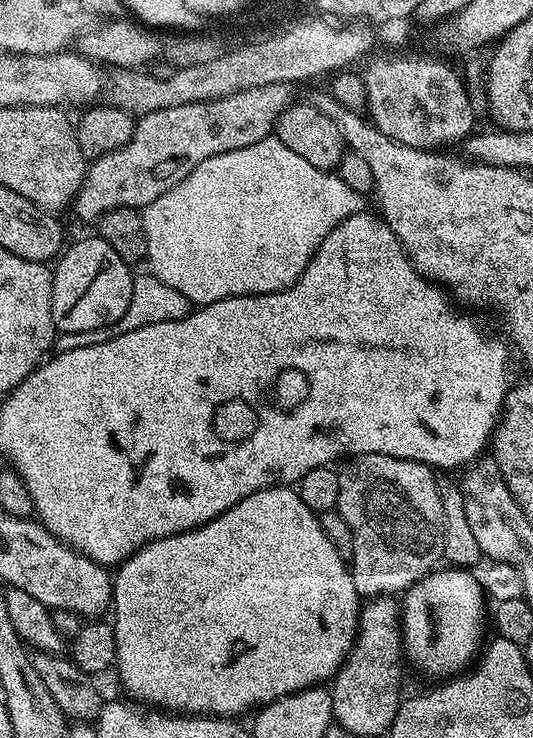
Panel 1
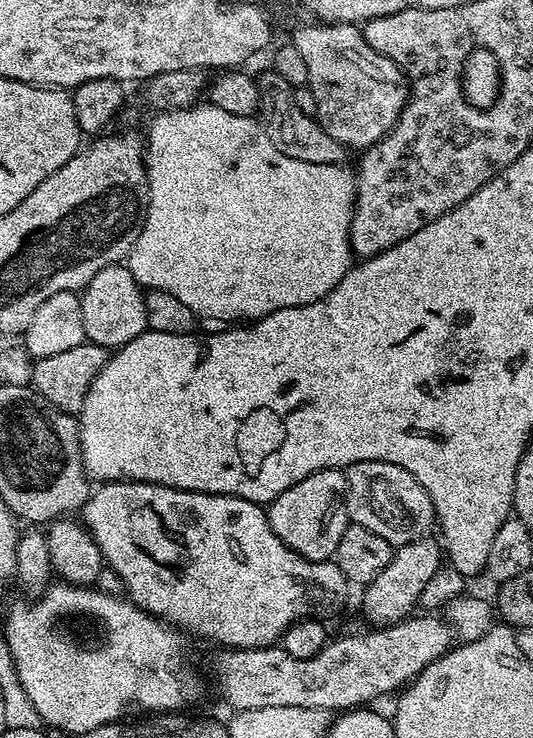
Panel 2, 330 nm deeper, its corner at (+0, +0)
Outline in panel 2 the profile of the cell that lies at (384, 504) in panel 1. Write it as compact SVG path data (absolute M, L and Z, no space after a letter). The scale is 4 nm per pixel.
M358 462L346 469L348 477L348 518L351 523L374 530L394 546L409 544L429 535L436 511L430 502L430 494L422 490L420 483L402 466L390 462Z

